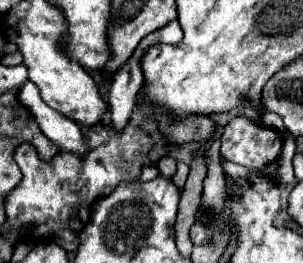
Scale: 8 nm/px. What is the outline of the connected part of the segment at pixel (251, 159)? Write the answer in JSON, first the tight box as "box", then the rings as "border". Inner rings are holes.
{"box":[221,117,283,165],"border":[[[237,117],[221,135],[221,155],[237,165],[269,165],[279,159],[283,135],[255,125],[247,117]]]}

